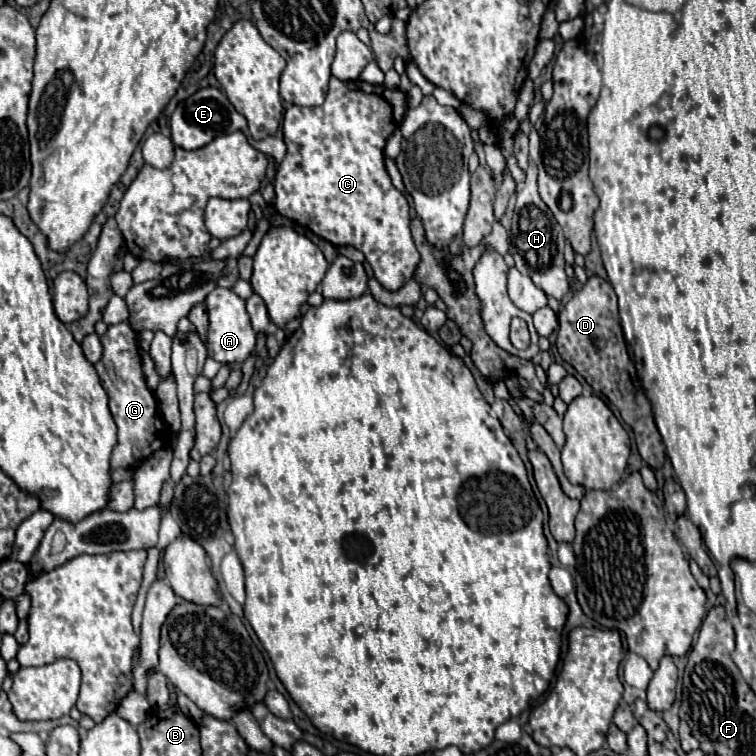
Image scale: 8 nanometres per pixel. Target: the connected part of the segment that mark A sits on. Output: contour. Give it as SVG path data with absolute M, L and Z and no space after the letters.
M216 288L206 302L208 314L210 314L210 328L208 328L208 354L222 362L244 362L254 346L256 346L256 332L252 330L250 316L246 312L246 302L236 296L230 288Z

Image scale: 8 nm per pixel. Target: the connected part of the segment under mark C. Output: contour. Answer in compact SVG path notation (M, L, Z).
M332 76L330 90L326 92L322 106L290 106L284 112L282 132L288 150L276 174L276 212L312 230L316 236L328 240L334 246L350 244L364 252L376 280L390 292L400 290L414 276L414 270L420 262L420 254L410 234L408 200L394 188L384 160L386 140L400 126L406 108L408 96L400 88L386 88L384 84L374 86L362 80L342 82Z

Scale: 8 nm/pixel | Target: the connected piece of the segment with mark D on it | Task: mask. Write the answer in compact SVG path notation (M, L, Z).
M590 276L586 284L564 304L558 312L558 336L556 348L564 362L572 364L580 376L596 390L602 392L610 402L616 404L620 416L634 430L636 446L640 456L652 466L660 468L666 460L662 436L654 424L650 402L646 400L644 388L636 376L636 368L628 356L626 340L620 326L618 304L614 288L600 276Z

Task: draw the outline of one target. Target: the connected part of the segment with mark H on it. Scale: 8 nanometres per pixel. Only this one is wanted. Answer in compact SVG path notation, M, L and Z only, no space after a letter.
M533 128L528 138L529 165L526 170L526 184L516 194L516 208L510 230L510 254L516 260L516 268L522 274L526 274L540 290L544 290L546 296L554 296L556 300L562 300L562 296L570 290L568 276L564 272L564 234L538 192L538 163L542 161L540 136Z

